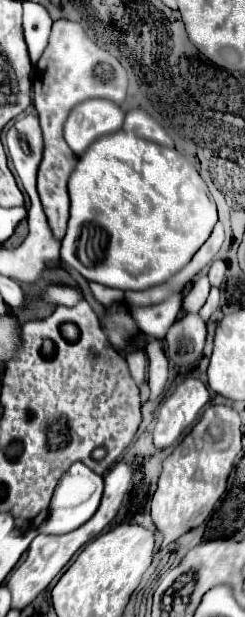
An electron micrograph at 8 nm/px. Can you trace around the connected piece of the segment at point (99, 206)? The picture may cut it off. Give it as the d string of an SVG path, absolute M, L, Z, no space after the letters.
M114 132L98 138L78 160L68 180L70 220L60 258L86 280L120 288L148 290L180 272L208 240L218 216L214 198L198 170L174 148L142 140L132 132Z

